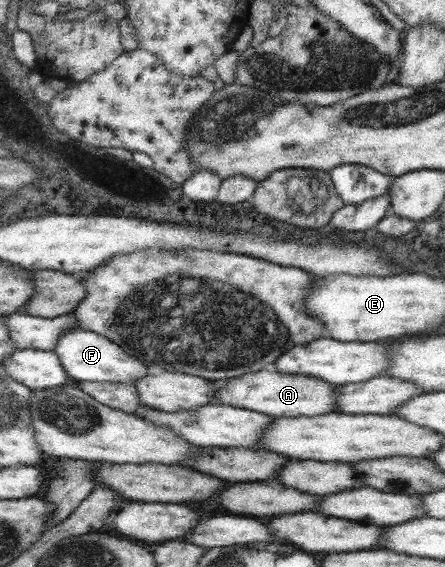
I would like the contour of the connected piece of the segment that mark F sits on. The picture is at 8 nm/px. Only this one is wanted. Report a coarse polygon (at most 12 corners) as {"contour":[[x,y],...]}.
{"contour":[[68,329],[53,353],[71,382],[151,371],[101,334]]}

